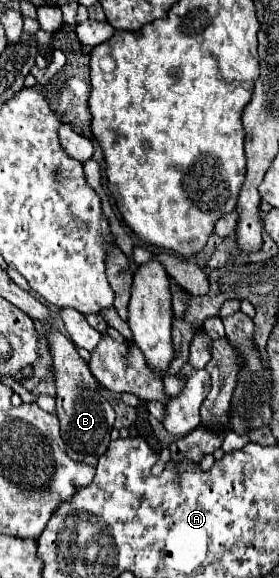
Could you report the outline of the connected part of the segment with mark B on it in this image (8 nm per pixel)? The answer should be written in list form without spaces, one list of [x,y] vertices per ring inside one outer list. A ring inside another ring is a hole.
[[[56,328],[48,332],[50,350],[54,358],[56,372],[56,414],[62,426],[62,438],[68,446],[68,456],[76,462],[84,462],[96,466],[100,456],[106,454],[110,444],[110,430],[114,424],[114,410],[110,402],[96,390],[96,380],[88,368],[88,362],[82,360],[76,346],[60,334]]]

